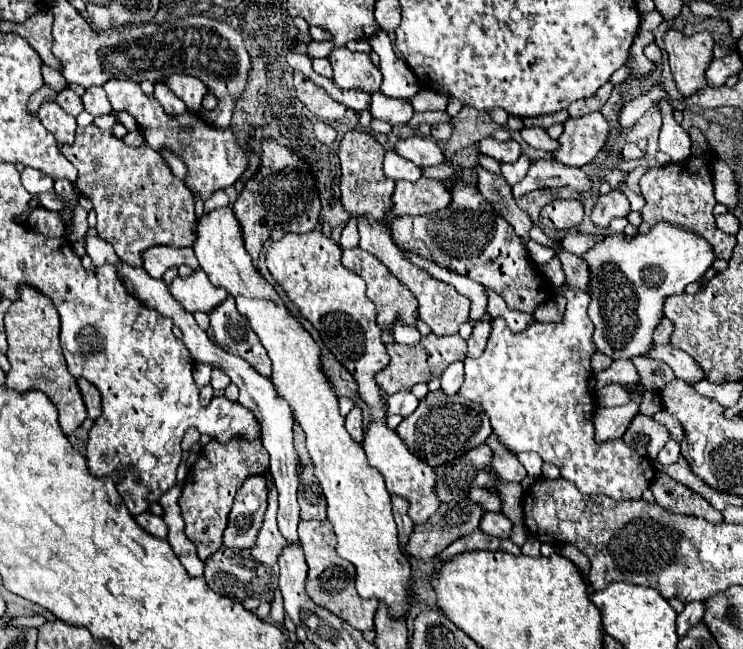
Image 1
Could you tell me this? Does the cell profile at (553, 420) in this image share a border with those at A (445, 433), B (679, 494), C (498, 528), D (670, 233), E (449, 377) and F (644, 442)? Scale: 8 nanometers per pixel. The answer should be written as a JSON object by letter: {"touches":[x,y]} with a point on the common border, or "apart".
{"A":{"touches":[481,406]},"B":{"touches":[653,479]},"C":"apart","D":{"touches":[590,321]},"E":{"touches":[464,376]},"F":{"touches":[637,451]}}

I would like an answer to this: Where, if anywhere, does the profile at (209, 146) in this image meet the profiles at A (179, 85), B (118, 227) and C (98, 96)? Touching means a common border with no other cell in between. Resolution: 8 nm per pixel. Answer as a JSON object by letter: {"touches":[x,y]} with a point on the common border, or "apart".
{"A":{"touches":[193,112]},"B":{"touches":[188,188]},"C":{"touches":[107,98]}}

